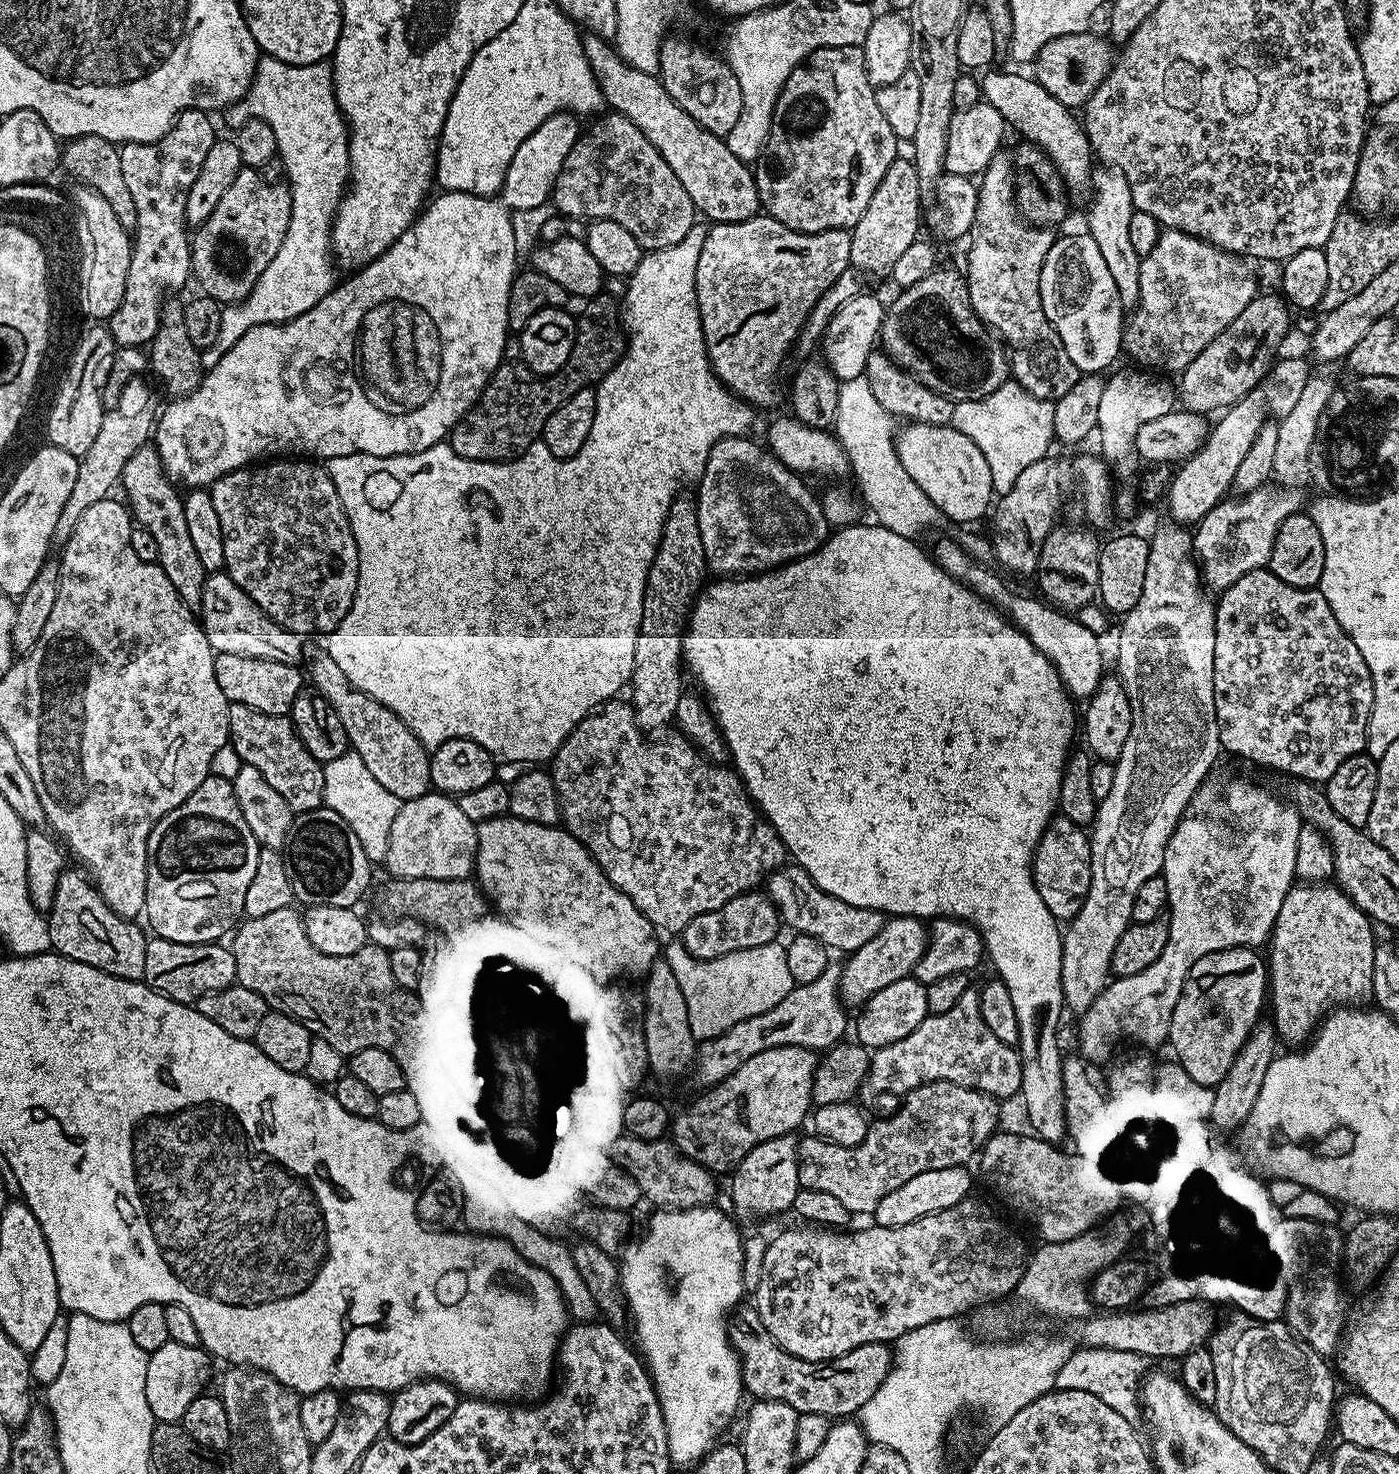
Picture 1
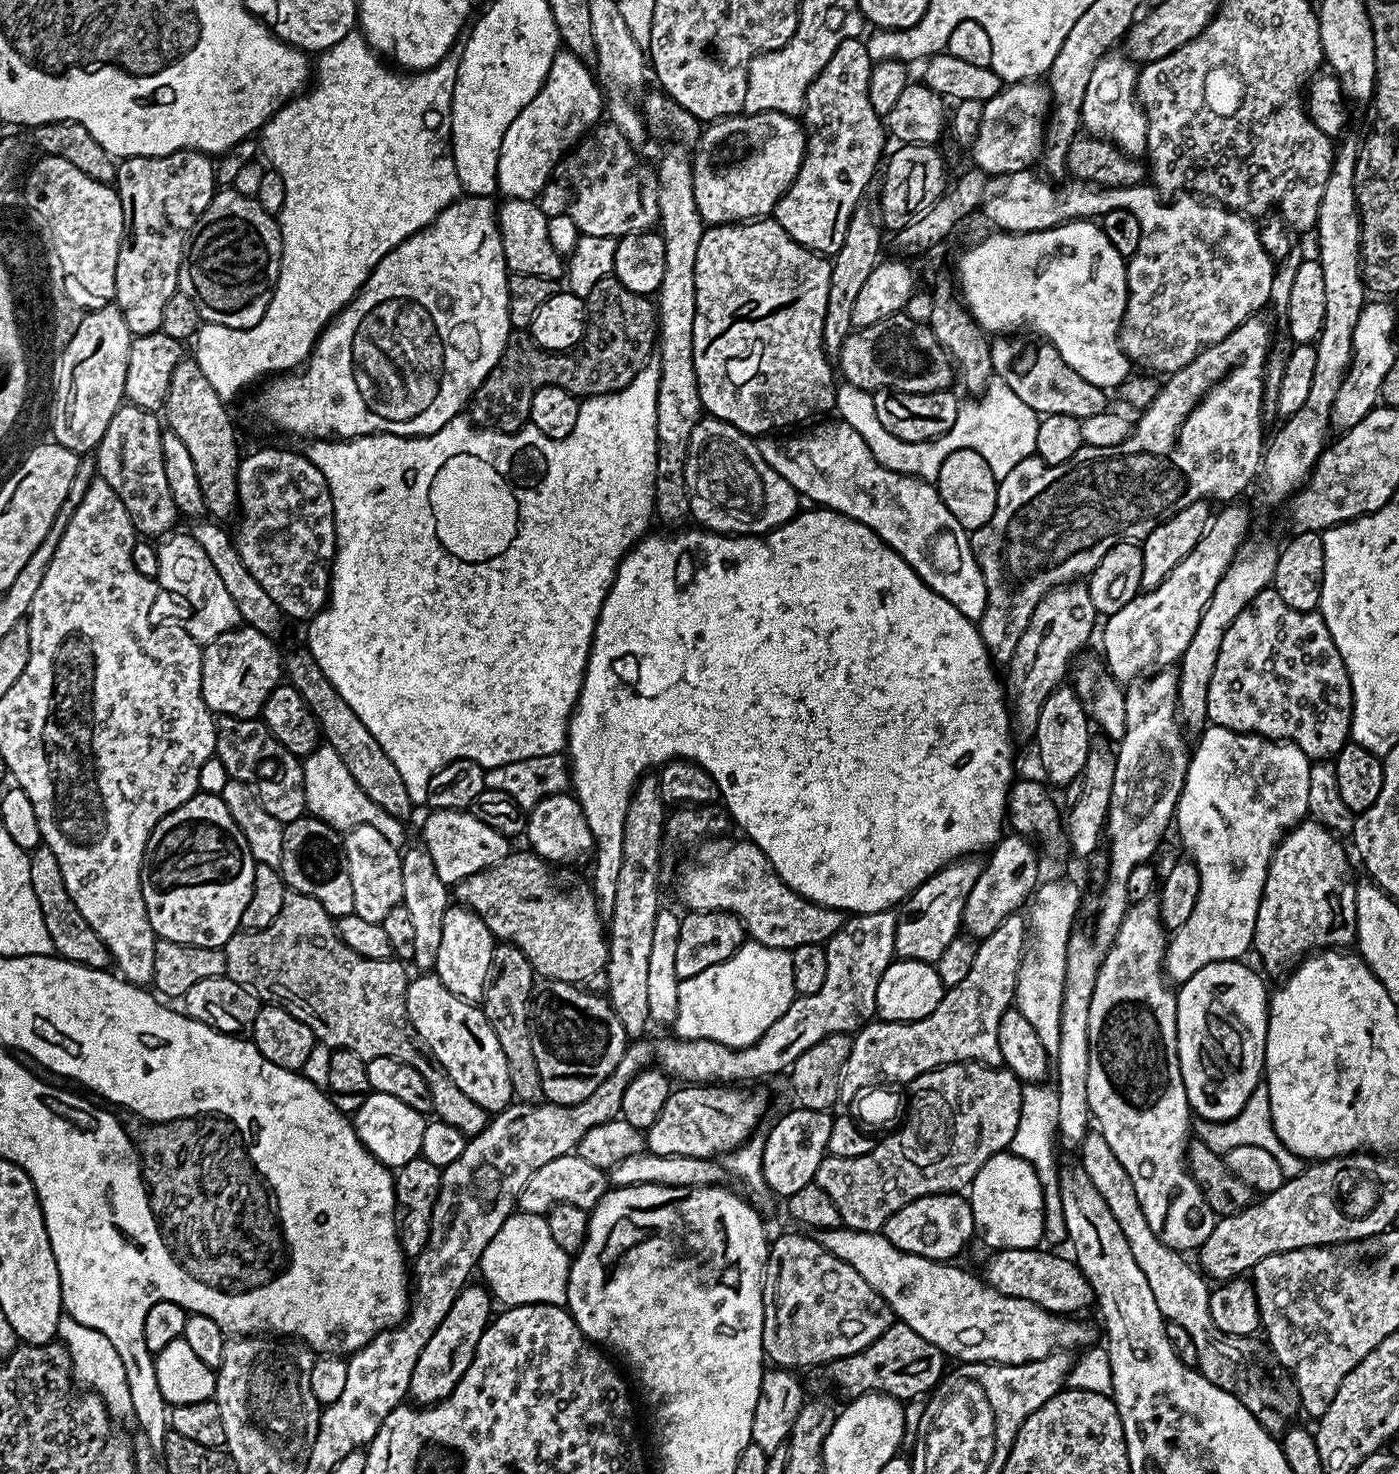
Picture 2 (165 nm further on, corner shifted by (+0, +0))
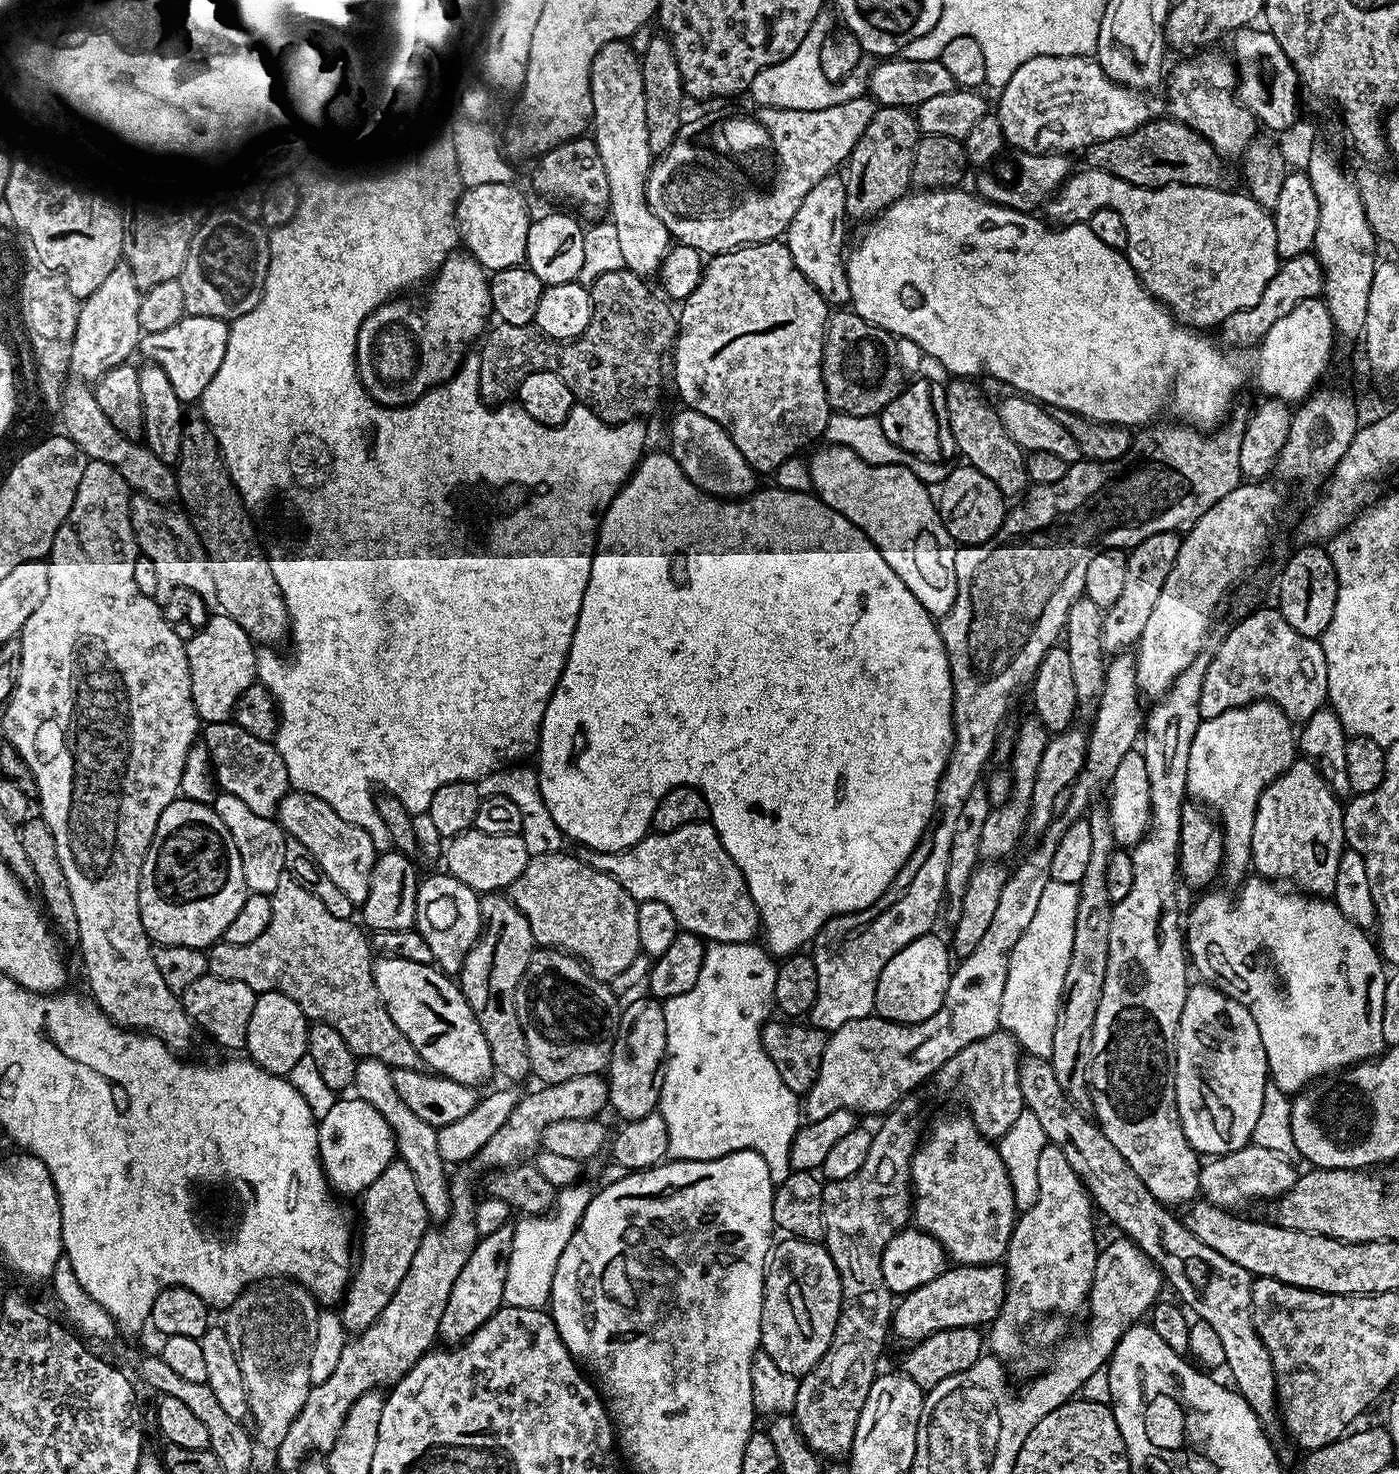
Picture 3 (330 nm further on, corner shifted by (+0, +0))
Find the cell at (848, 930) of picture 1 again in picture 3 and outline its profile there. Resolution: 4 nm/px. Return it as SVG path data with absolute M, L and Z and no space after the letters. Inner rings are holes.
M711 822L682 826L673 832L656 832L643 836L634 846L622 852L595 852L592 848L581 847L578 855L594 870L602 870L602 874L610 874L638 902L653 900L670 906L674 918L685 932L693 932L695 936L708 942L718 944L746 944L757 939L762 925L760 915L754 906L754 898L750 898L746 878L742 870L730 858L726 846L722 846L720 835Z

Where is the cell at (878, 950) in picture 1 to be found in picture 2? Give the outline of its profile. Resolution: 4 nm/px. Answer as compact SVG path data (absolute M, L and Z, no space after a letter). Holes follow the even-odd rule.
M961 858L935 872L930 879L922 882L918 890L904 901L896 917L896 933L894 934L894 950L902 960L917 960L927 964L935 964L946 951L946 946L961 935L966 910L966 898L978 882L981 861L976 858Z

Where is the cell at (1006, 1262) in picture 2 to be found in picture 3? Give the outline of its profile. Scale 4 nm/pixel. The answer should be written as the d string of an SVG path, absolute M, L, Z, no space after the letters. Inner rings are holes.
M999 1263L994 1264L961 1264L949 1267L938 1278L926 1282L926 1286L918 1286L918 1290L903 1293L904 1300L895 1305L892 1313L890 1332L893 1337L905 1340L905 1345L911 1346L918 1340L924 1340L930 1334L939 1332L942 1328L974 1328L991 1325L992 1319L1004 1301L1004 1285L1006 1272Z

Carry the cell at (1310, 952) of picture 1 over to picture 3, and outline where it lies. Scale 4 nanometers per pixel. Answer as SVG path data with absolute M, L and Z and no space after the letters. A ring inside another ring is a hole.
M1297 758L1292 761L1290 767L1279 776L1274 782L1270 782L1262 790L1258 798L1258 810L1254 814L1254 834L1252 835L1252 868L1255 875L1273 882L1285 882L1284 880L1293 880L1295 887L1305 894L1311 894L1321 898L1328 898L1336 891L1336 882L1338 880L1338 858L1342 858L1346 841L1344 838L1344 808L1342 807L1341 797L1332 793L1332 788L1322 778L1320 771L1316 769L1315 764L1307 758Z

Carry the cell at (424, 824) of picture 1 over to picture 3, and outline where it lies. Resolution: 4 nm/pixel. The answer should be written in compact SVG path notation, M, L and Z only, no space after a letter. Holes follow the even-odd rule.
M475 830L451 837L446 844L446 856L447 852L447 875L458 878L458 882L470 886L478 894L511 889L512 883L522 874L531 860L523 836L482 834Z

